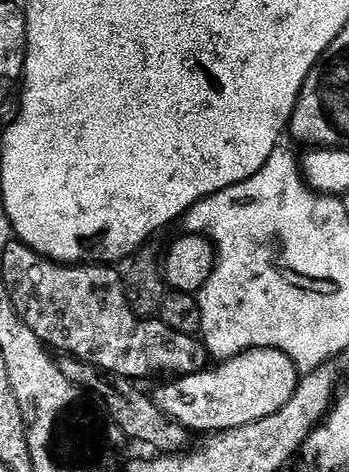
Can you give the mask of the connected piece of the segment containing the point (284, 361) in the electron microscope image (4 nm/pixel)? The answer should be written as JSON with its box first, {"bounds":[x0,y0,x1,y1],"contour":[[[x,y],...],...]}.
{"bounds":[153,349,301,435],"contour":[[[251,349],[216,365],[219,365],[216,369],[208,367],[202,373],[176,376],[153,393],[157,407],[195,435],[245,427],[257,423],[257,419],[265,419],[265,415],[273,415],[273,411],[281,411],[293,399],[301,376],[293,358],[276,349]]]}

